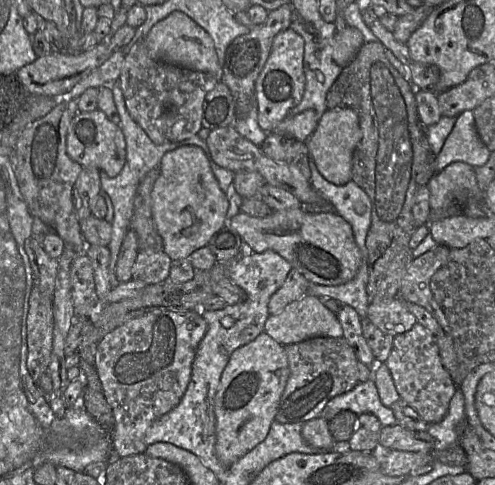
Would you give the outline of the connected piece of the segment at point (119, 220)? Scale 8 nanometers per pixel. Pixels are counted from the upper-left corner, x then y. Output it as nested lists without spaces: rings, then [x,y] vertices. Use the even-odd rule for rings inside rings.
[[[119,79],[116,80],[115,83],[112,85],[112,90],[114,102],[117,107],[118,114],[120,116],[119,127],[121,128],[126,141],[126,161],[120,173],[115,177],[111,178],[106,174],[105,171],[100,171],[101,190],[109,195],[114,208],[114,218],[112,221],[112,236],[107,246],[110,251],[109,274],[110,271],[115,271],[116,263],[118,260],[118,253],[120,253],[125,234],[129,230],[130,221],[134,212],[133,203],[136,190],[145,175],[154,167],[160,166],[160,161],[167,152],[185,145],[198,146],[205,152],[213,174],[218,180],[220,188],[224,192],[227,191],[229,185],[234,181],[234,173],[231,170],[222,168],[211,160],[211,153],[209,151],[206,141],[201,139],[198,135],[195,135],[192,138],[183,141],[169,142],[161,145],[152,142],[152,140],[148,137],[142,127],[138,123],[136,123],[131,117],[126,107],[126,102],[124,100],[123,92],[121,89],[121,82]]]

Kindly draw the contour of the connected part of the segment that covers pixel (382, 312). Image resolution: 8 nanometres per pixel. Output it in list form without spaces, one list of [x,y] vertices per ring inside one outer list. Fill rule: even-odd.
[[[400,296],[391,301],[370,302],[367,317],[384,334],[392,336],[409,331],[418,322]]]

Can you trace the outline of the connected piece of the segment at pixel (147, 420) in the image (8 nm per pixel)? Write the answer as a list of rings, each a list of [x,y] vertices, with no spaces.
[[[201,310],[152,311],[102,335],[95,367],[114,417],[111,438],[116,456],[144,453],[148,428],[180,403],[191,379],[197,347],[207,328]]]

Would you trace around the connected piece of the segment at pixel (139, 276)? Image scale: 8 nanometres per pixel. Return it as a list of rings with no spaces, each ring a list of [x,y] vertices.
[[[139,250],[133,265],[132,279],[147,285],[163,282],[169,278],[171,263],[164,250]]]

